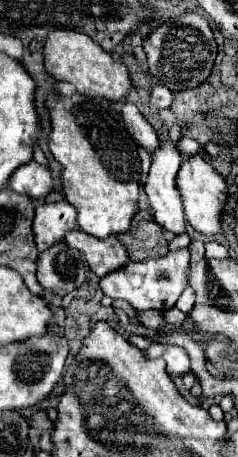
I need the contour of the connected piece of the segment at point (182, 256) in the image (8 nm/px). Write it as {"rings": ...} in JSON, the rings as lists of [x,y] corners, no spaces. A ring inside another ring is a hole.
{"rings":[[[178,249],[166,253],[166,257],[150,259],[150,261],[128,261],[122,269],[116,269],[114,273],[108,273],[100,279],[100,289],[104,295],[112,299],[124,299],[128,301],[136,311],[156,309],[166,311],[176,305],[180,293],[188,287],[188,263],[190,263],[190,249]],[[166,275],[166,277],[162,277]]]}

